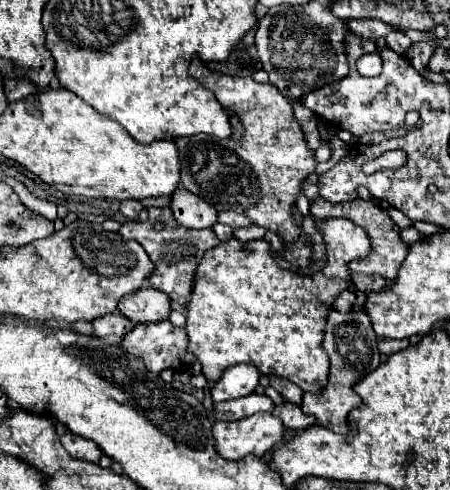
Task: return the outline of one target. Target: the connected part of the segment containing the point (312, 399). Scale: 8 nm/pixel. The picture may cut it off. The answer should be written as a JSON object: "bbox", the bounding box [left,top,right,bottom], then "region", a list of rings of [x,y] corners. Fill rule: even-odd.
{"bbox":[300,309,380,435],"region":[[[330,309],[328,313],[328,325],[326,325],[326,337],[324,337],[324,349],[332,359],[330,369],[330,383],[328,387],[316,395],[316,393],[304,393],[304,401],[300,409],[306,415],[314,415],[318,423],[334,433],[346,435],[350,431],[348,427],[348,413],[362,403],[362,399],[354,393],[354,385],[374,371],[380,365],[380,353],[376,347],[378,339],[374,335],[370,317],[366,313],[338,313],[336,309]]]}

